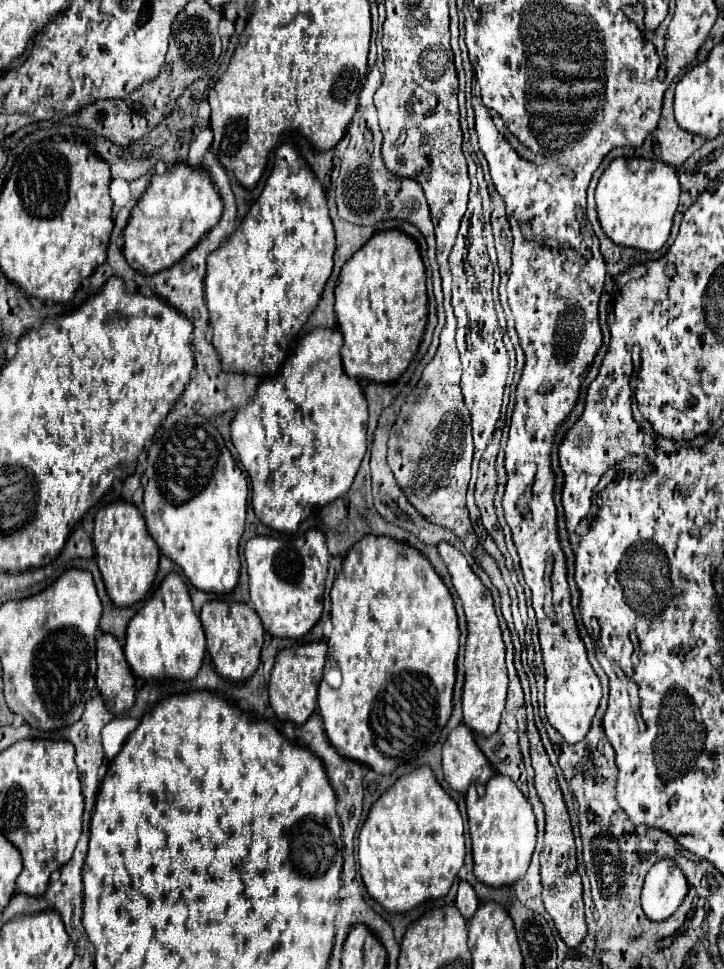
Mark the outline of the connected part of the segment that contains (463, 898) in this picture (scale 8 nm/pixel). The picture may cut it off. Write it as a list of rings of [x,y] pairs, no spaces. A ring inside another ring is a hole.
[[[460,882],[460,888],[458,888],[458,896],[456,896],[456,908],[460,910],[460,914],[470,920],[474,916],[474,912],[478,910],[478,898],[476,898],[476,892],[474,888],[468,884],[468,882]]]

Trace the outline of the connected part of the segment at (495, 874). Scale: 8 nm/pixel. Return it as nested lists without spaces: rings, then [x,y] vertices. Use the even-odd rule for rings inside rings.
[[[494,774],[482,794],[476,790],[476,784],[468,788],[466,806],[474,856],[474,874],[480,882],[488,886],[516,884],[520,878],[524,878],[536,846],[536,820],[530,802],[524,798],[518,786],[508,780],[508,776]]]

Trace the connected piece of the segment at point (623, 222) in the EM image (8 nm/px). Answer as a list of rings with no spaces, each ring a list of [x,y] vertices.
[[[616,158],[596,186],[598,220],[614,244],[656,252],[668,240],[678,208],[678,194],[678,176],[670,164],[646,158]]]

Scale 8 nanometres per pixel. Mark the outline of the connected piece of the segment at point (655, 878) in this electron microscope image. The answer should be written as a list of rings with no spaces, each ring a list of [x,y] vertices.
[[[658,860],[644,878],[642,910],[652,922],[670,918],[688,894],[686,876],[672,860]]]

